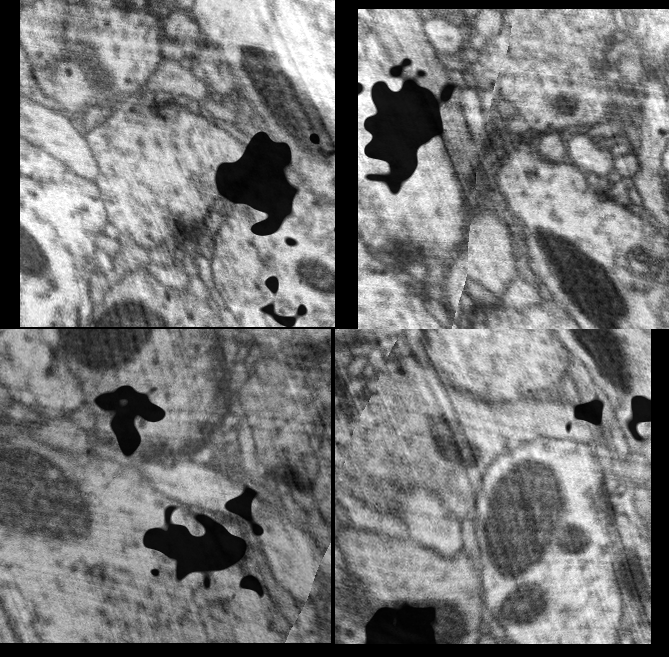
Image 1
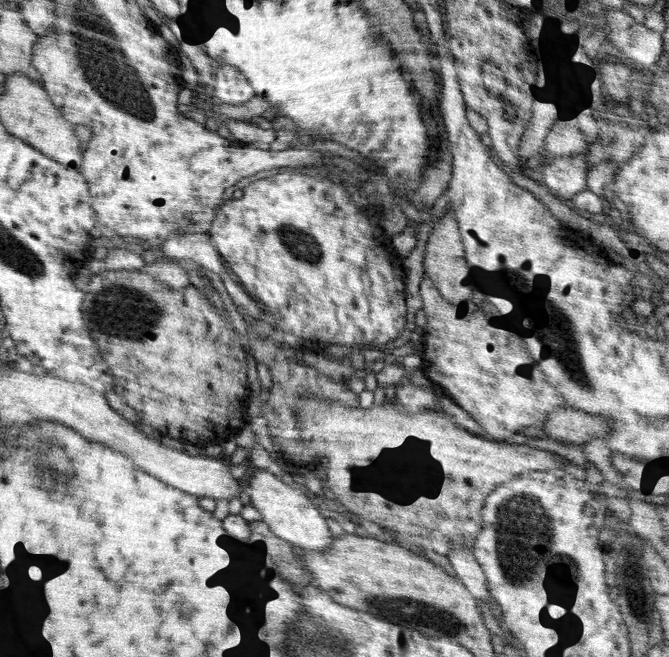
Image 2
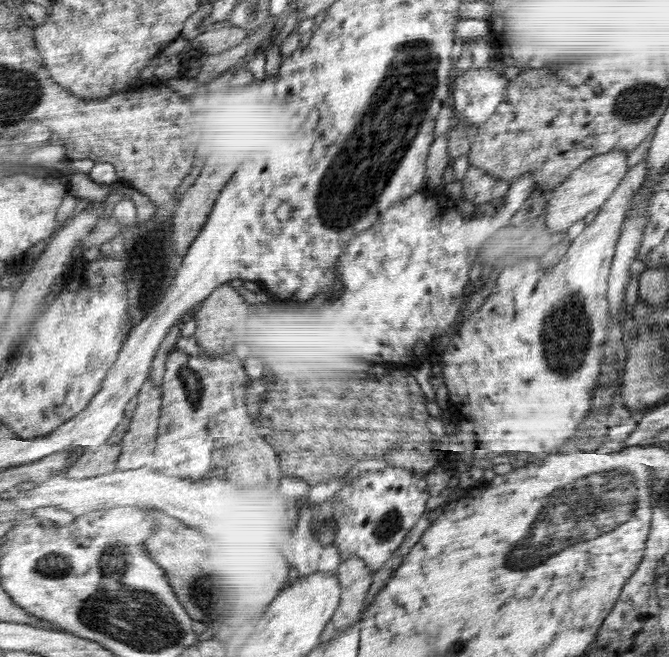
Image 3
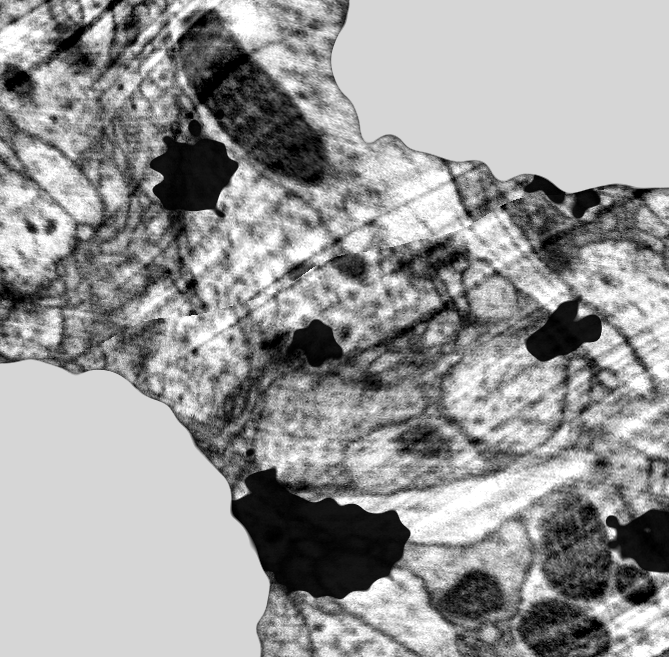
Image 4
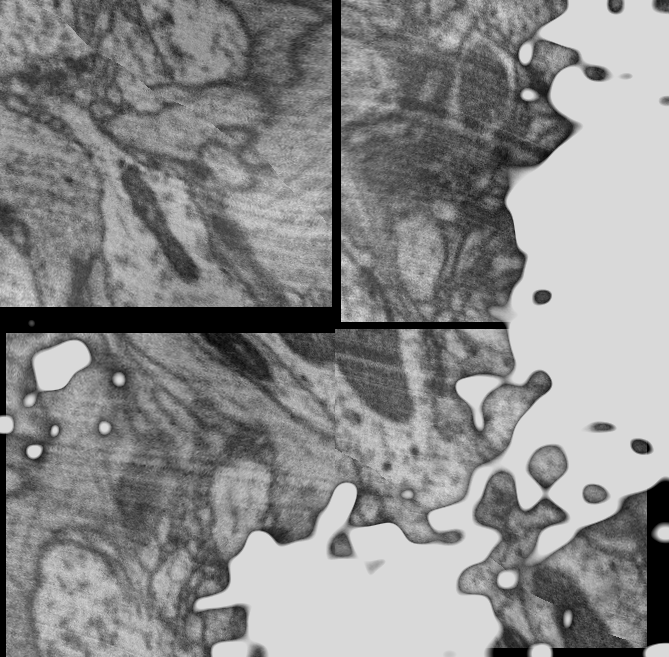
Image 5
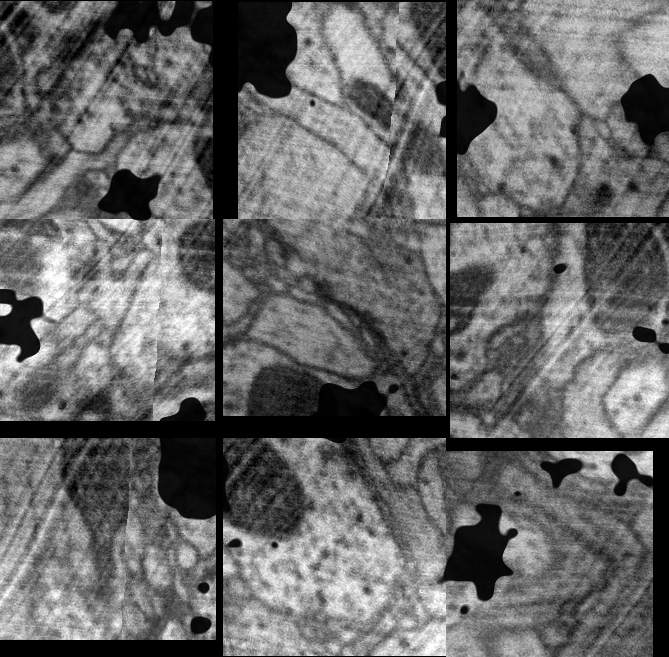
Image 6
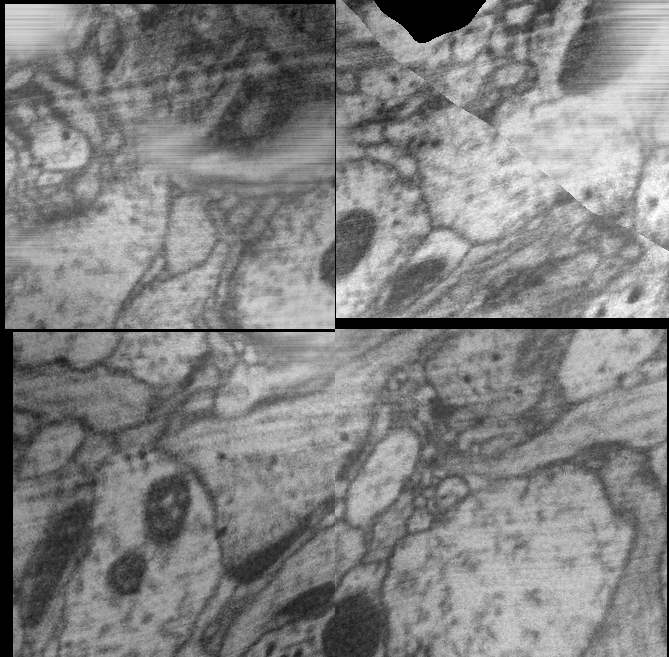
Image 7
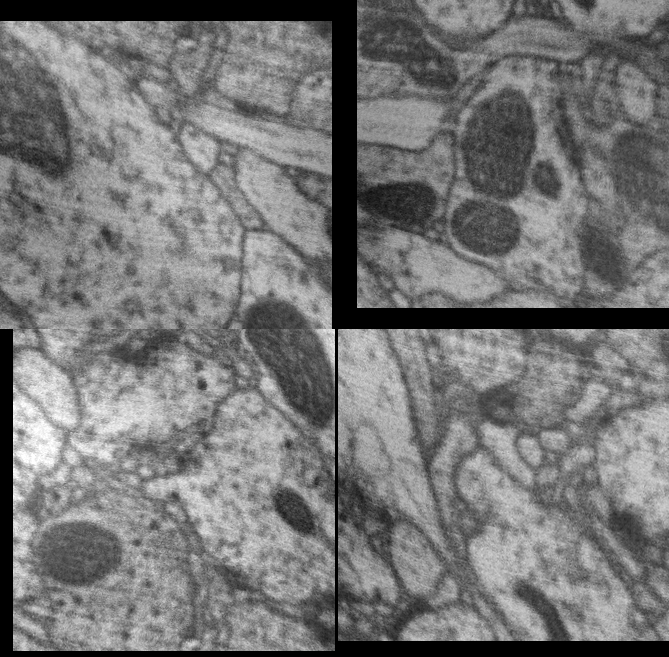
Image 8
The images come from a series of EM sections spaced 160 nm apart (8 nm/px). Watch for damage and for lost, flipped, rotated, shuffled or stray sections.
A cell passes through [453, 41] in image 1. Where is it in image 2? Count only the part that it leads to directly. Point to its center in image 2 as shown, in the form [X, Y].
[595, 330]

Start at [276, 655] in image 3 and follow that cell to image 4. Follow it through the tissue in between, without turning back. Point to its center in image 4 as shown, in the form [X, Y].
[391, 598]

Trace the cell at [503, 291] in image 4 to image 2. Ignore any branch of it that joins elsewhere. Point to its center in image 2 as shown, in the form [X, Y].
[444, 263]

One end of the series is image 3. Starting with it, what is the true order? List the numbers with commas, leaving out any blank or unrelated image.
3, 4, 8, 1, 2, 7, 5, 6

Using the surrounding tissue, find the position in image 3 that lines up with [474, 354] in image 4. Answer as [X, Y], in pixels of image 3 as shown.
[236, 359]

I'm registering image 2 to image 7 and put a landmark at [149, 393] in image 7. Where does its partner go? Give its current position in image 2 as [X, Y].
[511, 415]

